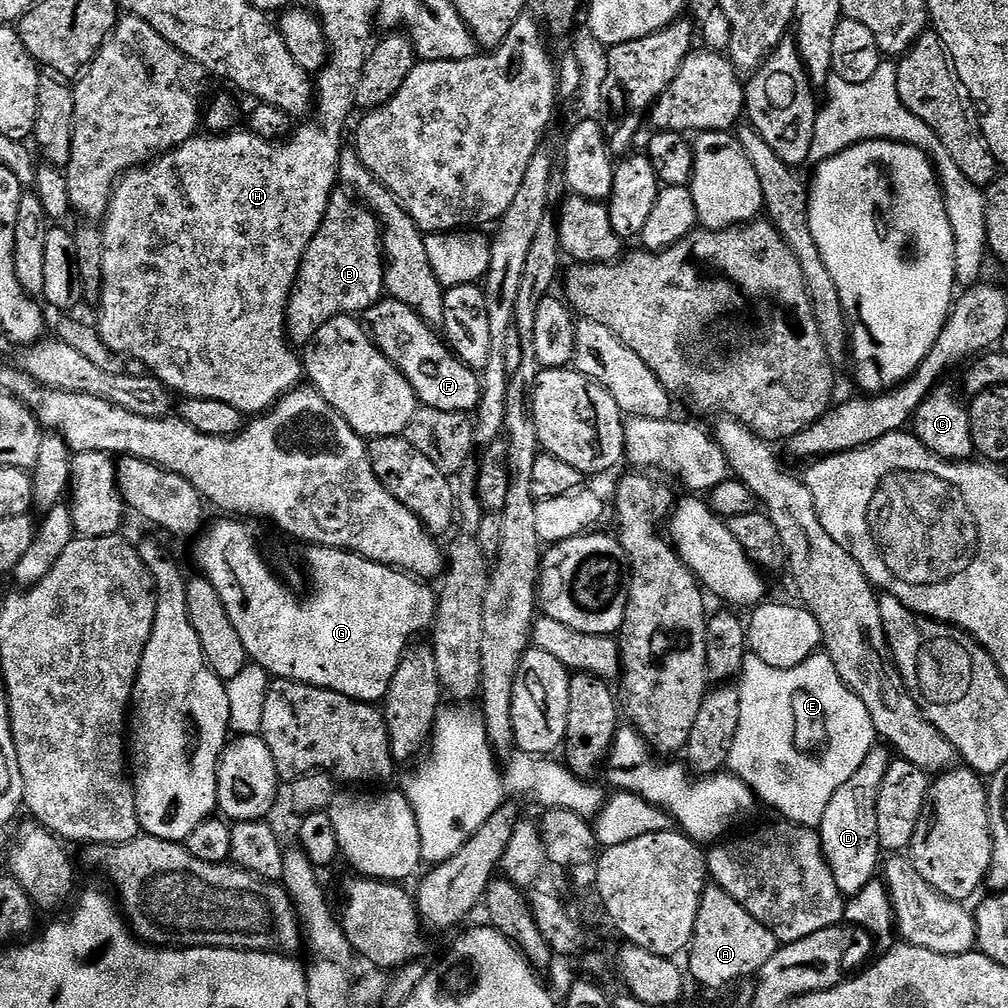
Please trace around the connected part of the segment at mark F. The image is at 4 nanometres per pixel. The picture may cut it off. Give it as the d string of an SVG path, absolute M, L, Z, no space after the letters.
M384 298L367 309L364 320L380 352L407 378L423 407L475 413L480 401L480 376L456 359L451 347L439 335L435 336L431 324L414 309L404 302Z

